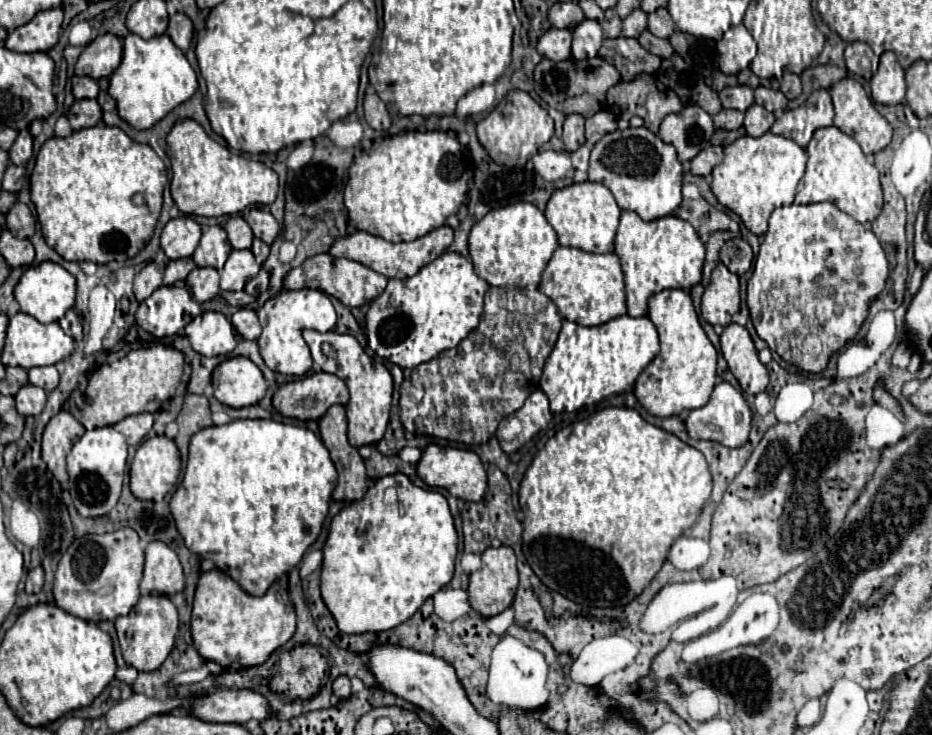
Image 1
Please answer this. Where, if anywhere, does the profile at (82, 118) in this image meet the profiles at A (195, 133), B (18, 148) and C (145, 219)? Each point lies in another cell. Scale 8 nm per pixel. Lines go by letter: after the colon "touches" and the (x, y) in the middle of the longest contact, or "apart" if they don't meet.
A: apart
B: apart
C: touches (87, 127)

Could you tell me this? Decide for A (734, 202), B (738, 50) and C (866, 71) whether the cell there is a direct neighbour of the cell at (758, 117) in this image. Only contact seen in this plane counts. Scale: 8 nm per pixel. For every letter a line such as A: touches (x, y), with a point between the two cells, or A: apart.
A: touches (757, 136)
B: apart
C: apart

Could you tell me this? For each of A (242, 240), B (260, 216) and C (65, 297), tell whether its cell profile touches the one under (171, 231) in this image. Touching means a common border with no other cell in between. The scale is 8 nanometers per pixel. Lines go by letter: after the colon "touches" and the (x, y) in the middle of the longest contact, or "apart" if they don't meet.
A: apart
B: apart
C: apart

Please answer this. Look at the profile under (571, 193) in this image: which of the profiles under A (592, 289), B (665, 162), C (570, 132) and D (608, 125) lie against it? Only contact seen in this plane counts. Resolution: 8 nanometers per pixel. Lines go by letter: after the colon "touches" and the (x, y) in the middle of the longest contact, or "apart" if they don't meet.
A: touches (585, 250)
B: touches (609, 190)
C: apart
D: apart

